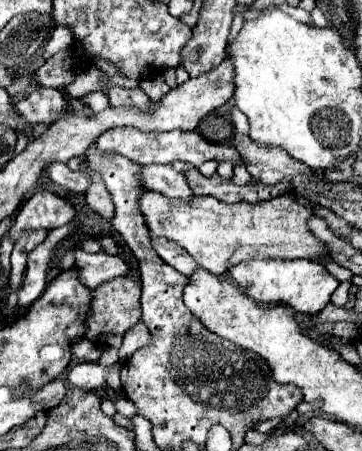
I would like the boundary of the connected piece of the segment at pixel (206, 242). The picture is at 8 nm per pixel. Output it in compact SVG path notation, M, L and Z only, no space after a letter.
M144 192L140 198L152 238L164 236L180 244L196 262L212 274L224 274L228 264L244 258L306 258L328 256L328 248L312 236L306 222L312 216L308 206L300 206L290 194L276 196L258 204L226 204L216 198L194 196L190 202L172 200L160 192Z

